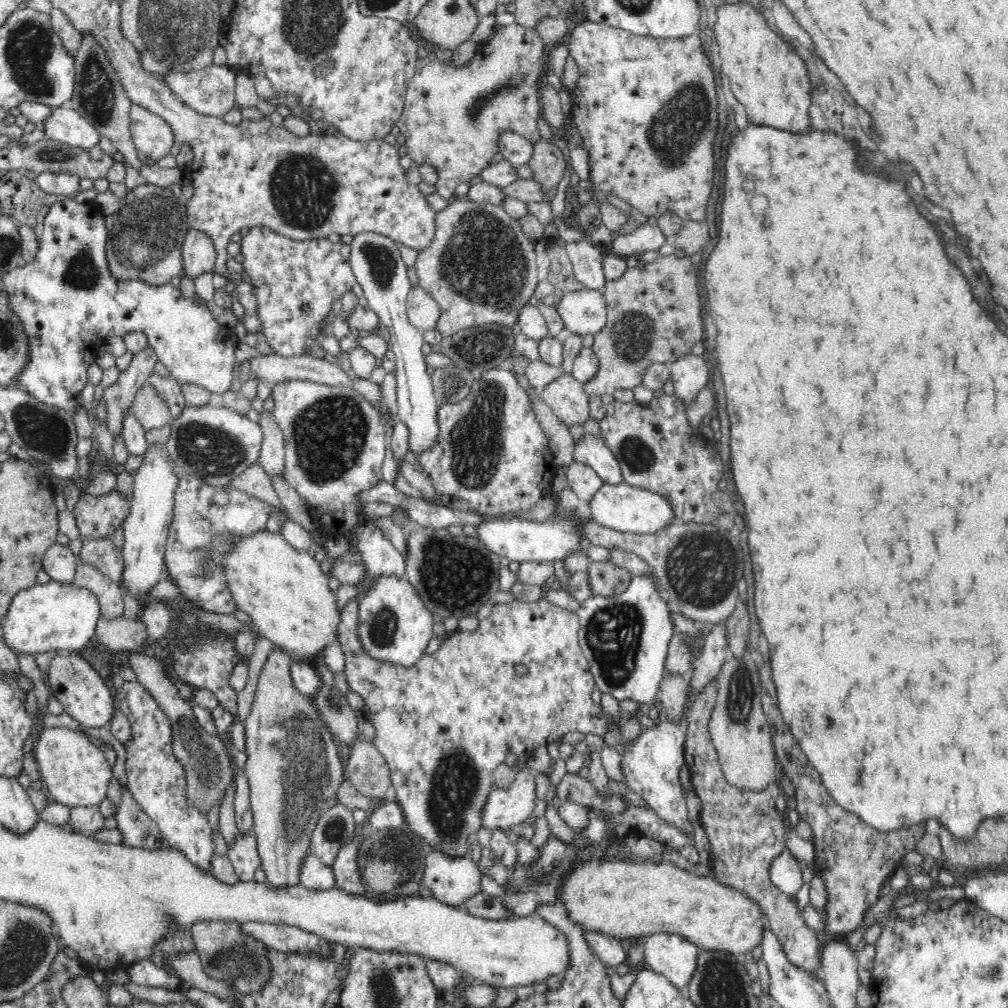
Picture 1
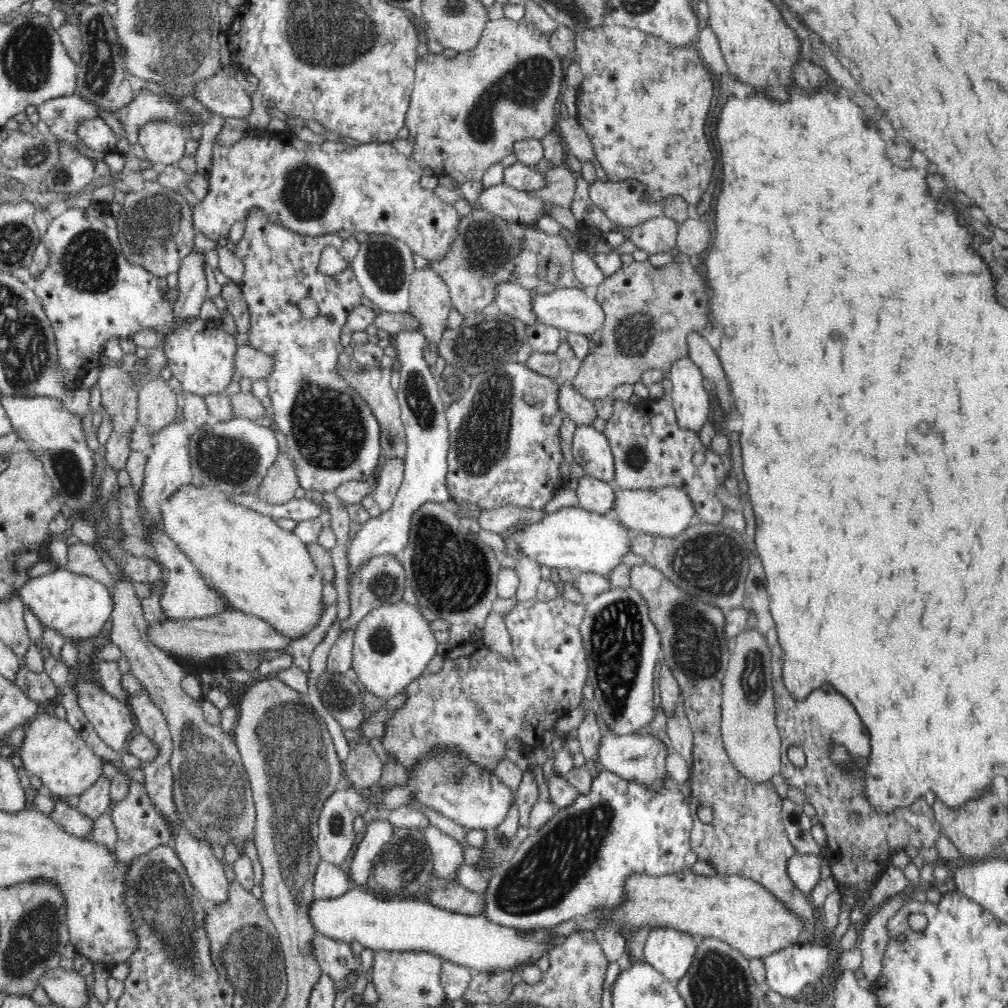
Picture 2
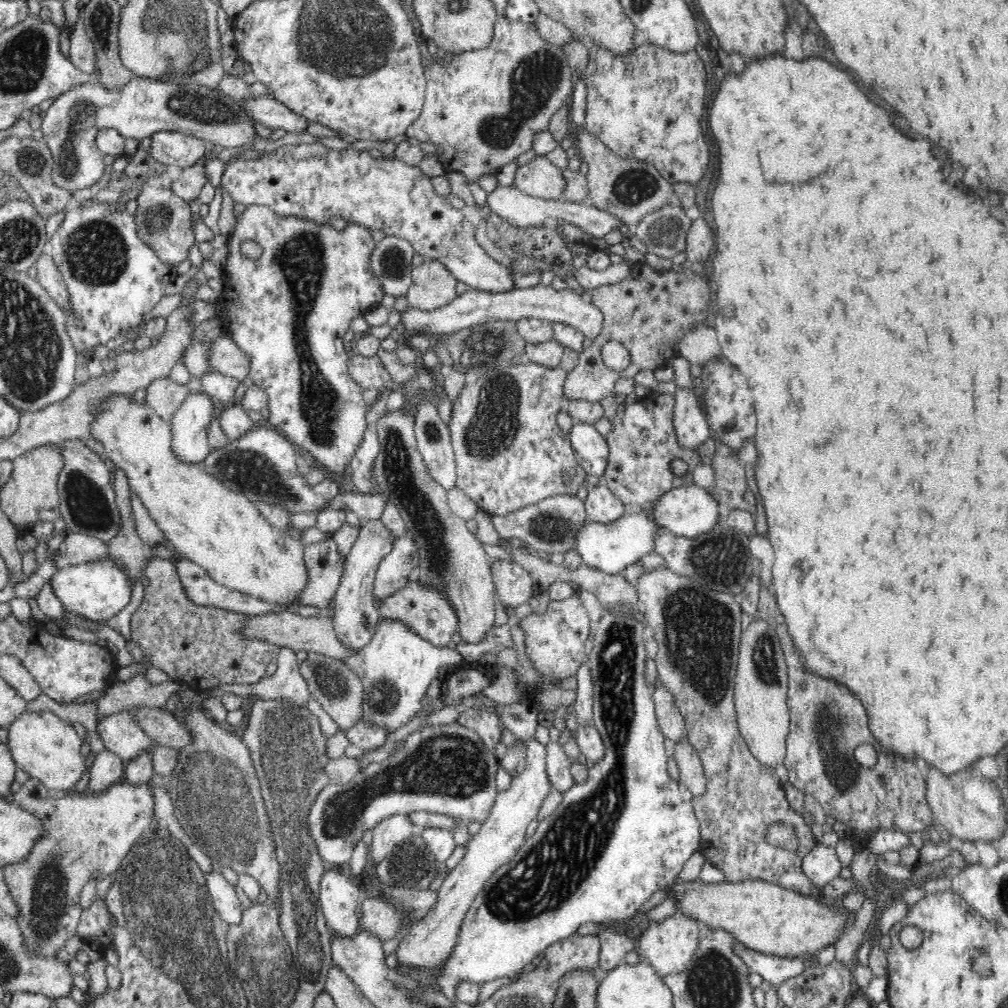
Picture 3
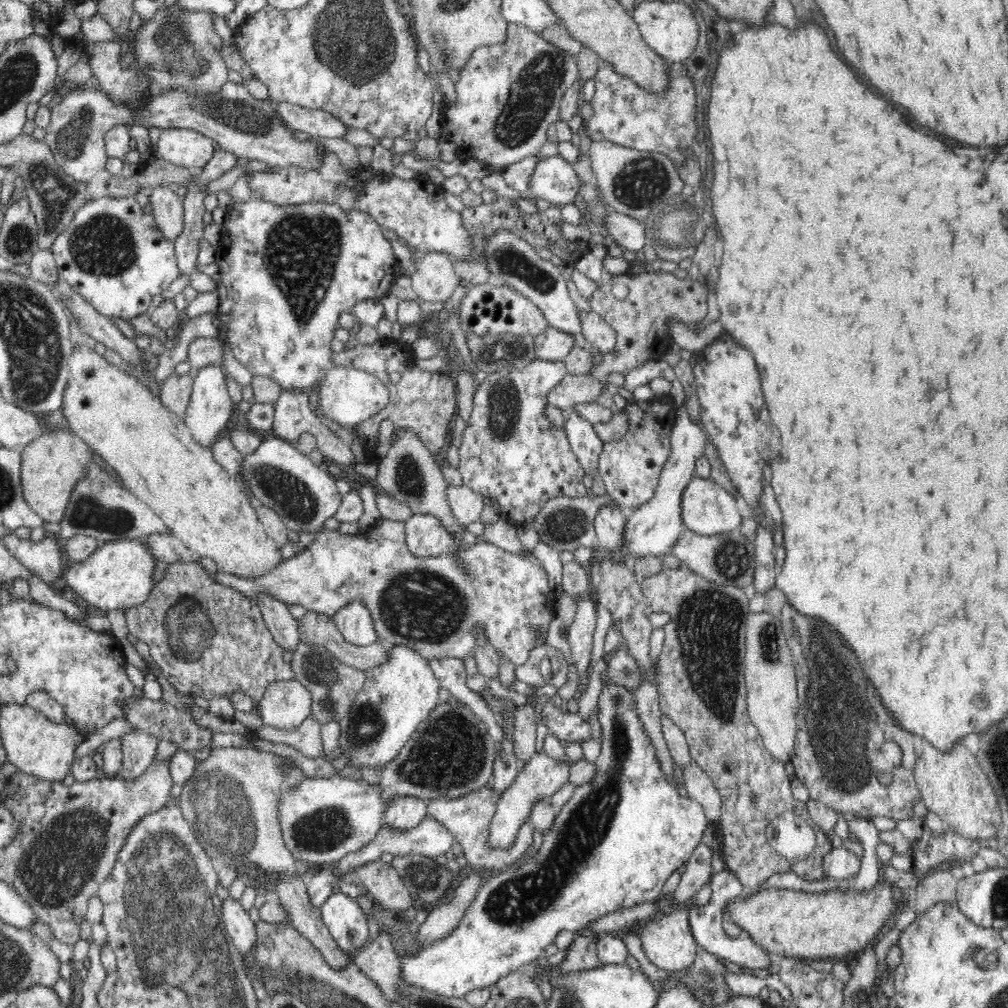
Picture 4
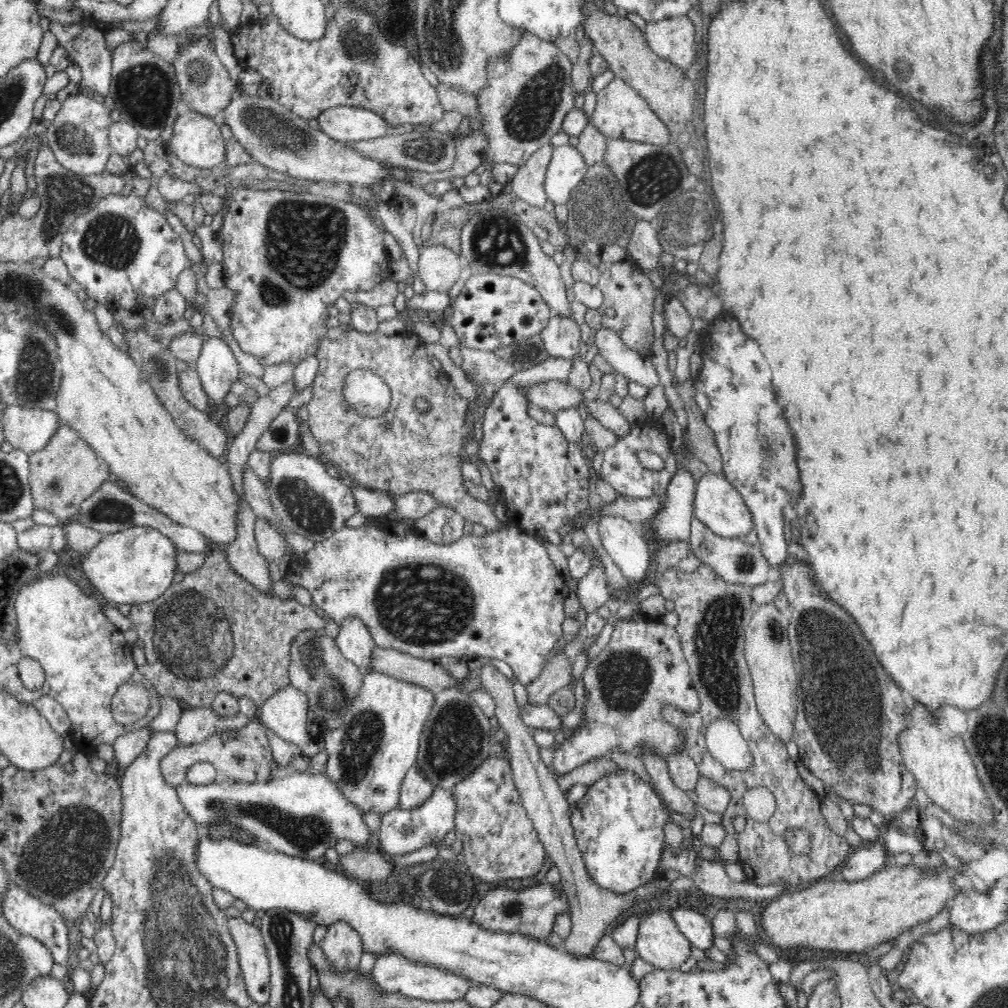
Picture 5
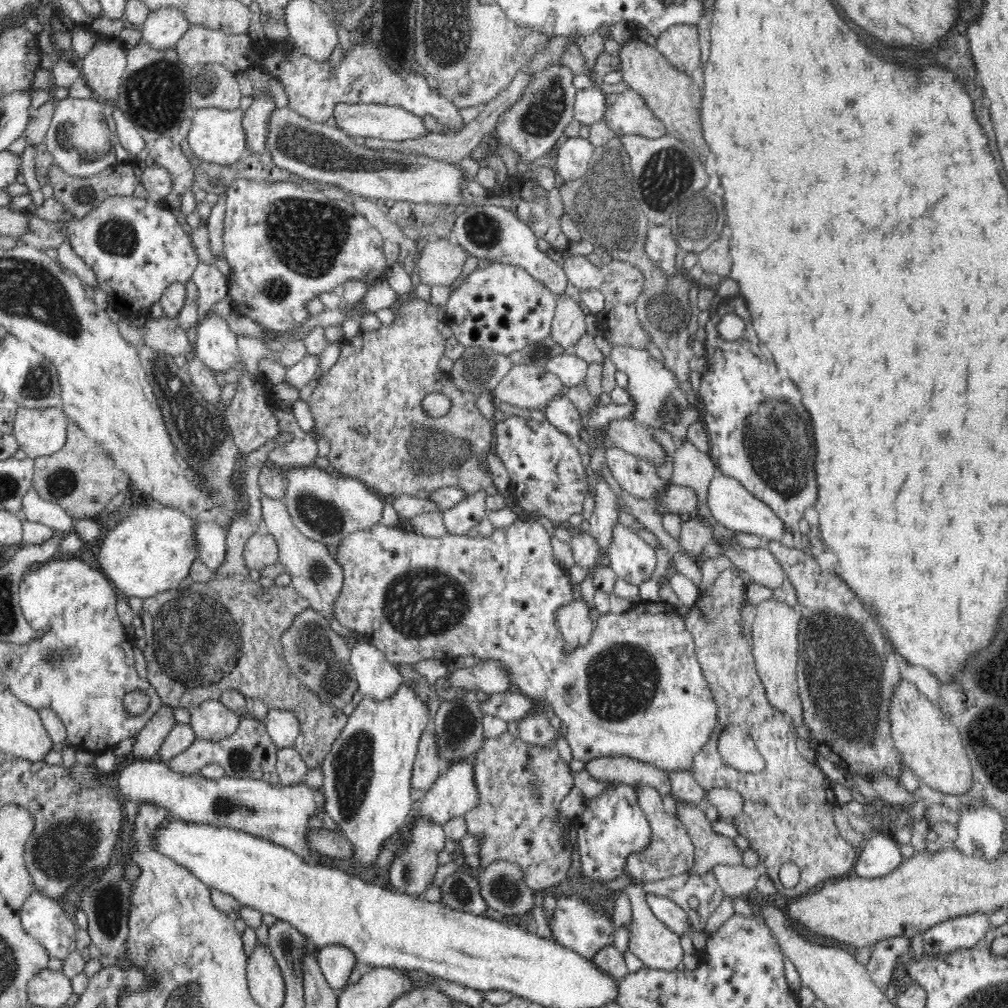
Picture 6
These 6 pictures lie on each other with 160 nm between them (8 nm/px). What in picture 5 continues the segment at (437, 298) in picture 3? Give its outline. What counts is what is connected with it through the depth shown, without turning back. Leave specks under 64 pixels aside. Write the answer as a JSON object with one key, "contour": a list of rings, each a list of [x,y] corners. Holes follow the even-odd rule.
{"contour":[[[427,246],[419,250],[418,272],[428,291],[450,290],[460,278],[464,265],[462,256],[444,246]]]}

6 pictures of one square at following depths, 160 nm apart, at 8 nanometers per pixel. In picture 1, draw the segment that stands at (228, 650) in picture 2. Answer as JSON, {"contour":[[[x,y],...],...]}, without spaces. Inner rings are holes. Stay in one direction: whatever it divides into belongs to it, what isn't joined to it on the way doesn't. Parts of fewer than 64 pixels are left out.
{"contour":[[[117,617],[111,620],[99,619],[94,638],[95,646],[111,652],[144,651],[147,648],[146,624],[138,618]]]}

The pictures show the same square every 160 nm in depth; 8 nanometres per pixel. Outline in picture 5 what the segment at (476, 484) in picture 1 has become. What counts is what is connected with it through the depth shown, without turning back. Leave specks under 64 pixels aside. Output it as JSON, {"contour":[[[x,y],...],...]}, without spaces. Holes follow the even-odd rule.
{"contour":[[[549,357],[532,365],[528,370],[518,370],[500,390],[497,390],[484,410],[483,436],[477,453],[487,464],[494,484],[501,487],[500,498],[506,507],[507,521],[558,546],[562,544],[564,522],[572,520],[578,512],[584,512],[589,508],[588,486],[592,475],[584,461],[585,452],[578,443],[568,440],[556,425],[543,425],[528,415],[525,390],[539,382],[568,381],[571,371],[572,360],[562,357]]]}

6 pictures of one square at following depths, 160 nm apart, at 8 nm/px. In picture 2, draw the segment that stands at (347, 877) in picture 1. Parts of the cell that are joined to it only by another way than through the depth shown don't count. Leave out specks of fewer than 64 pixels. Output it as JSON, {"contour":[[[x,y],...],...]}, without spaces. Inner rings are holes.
{"contour":[[[376,816],[375,820],[367,825],[364,838],[358,844],[350,866],[349,876],[354,882],[358,885],[367,884],[375,860],[382,854],[394,833],[395,827],[384,816]]]}

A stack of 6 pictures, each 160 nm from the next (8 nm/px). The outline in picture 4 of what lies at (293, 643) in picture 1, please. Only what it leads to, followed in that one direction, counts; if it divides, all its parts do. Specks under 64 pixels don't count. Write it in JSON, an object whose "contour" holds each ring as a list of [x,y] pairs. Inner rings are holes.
{"contour":[[[73,347],[67,363],[69,366],[70,378],[68,378],[68,386],[64,389],[62,406],[60,408],[63,412],[63,418],[68,422],[70,431],[82,438],[93,452],[98,453],[100,458],[105,460],[108,466],[114,468],[114,472],[121,478],[121,485],[132,494],[136,495],[138,499],[142,499],[144,504],[148,505],[148,507],[168,525],[170,534],[178,537],[189,549],[192,549],[196,554],[207,559],[209,563],[216,564],[216,567],[220,567],[222,574],[236,575],[237,578],[244,578],[245,580],[255,580],[268,574],[268,572],[274,572],[274,570],[276,570],[276,565],[282,562],[282,548],[277,546],[274,540],[268,538],[268,535],[265,533],[257,517],[255,506],[245,495],[246,492],[242,490],[238,481],[231,477],[228,471],[224,470],[222,465],[216,462],[211,447],[204,447],[196,442],[196,439],[194,439],[190,431],[188,431],[188,427],[184,426],[183,419],[176,415],[176,413],[172,413],[172,411],[168,410],[168,407],[164,406],[164,403],[160,401],[160,397],[154,397],[152,393],[150,393],[150,389],[142,385],[138,381],[138,378],[127,370],[124,364],[112,365],[106,360],[104,355],[98,354],[98,352],[89,347],[79,349]]]}

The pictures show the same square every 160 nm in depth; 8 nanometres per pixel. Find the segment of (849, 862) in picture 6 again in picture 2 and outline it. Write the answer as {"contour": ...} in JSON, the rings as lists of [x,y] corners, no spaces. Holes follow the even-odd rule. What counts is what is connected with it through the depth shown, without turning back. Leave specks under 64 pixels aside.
{"contour":[[[648,562],[631,568],[630,583],[648,603],[650,621],[660,635],[662,656],[679,684],[684,711],[693,731],[689,801],[693,818],[691,850],[697,859],[710,864],[716,875],[742,875],[766,887],[804,921],[801,943],[818,943],[818,923],[810,897],[802,893],[786,873],[788,860],[797,851],[784,828],[780,796],[770,780],[758,783],[744,779],[728,757],[720,736],[722,682],[731,658],[731,646],[724,632],[726,612],[712,604],[699,604],[697,598],[673,585]],[[702,804],[713,810],[710,823],[702,823],[696,816],[696,809]]]}

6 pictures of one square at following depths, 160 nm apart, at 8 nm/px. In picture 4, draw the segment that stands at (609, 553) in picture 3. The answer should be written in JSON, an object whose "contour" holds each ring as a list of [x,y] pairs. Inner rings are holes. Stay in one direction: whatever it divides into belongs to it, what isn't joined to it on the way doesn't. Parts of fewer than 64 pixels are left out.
{"contour":[[[684,406],[676,409],[675,419],[671,428],[670,456],[662,469],[659,483],[652,500],[640,505],[640,508],[632,512],[631,516],[628,517],[628,522],[626,522],[626,526],[624,526],[624,534],[622,534],[624,535],[624,550],[618,550],[621,551],[622,554],[628,552],[628,554],[634,554],[634,556],[638,558],[648,555],[658,556],[670,553],[672,546],[676,544],[678,536],[680,536],[680,532],[684,529],[682,526],[682,507],[680,507],[682,492],[684,492],[684,488],[688,486],[688,482],[694,477],[696,460],[704,454],[705,446],[708,442],[708,437],[706,436],[707,433],[704,431],[702,425],[690,420]]]}

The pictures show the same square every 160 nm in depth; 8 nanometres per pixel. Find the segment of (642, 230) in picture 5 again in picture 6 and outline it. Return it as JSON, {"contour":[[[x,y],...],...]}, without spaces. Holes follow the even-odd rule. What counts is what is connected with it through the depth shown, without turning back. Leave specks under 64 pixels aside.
{"contour":[[[651,224],[644,245],[644,252],[648,257],[660,265],[660,269],[666,275],[676,275],[681,272],[674,265],[674,258],[678,252],[678,244],[670,228],[660,228],[656,224]]]}

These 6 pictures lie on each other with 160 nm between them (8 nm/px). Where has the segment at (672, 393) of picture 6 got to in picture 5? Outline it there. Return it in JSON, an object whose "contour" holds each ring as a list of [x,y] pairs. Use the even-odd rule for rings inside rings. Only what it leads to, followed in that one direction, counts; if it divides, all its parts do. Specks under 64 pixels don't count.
{"contour":[[[602,326],[594,338],[599,353],[612,364],[616,375],[622,375],[629,382],[637,382],[646,388],[661,384],[650,358],[644,358],[628,348],[615,330]]]}

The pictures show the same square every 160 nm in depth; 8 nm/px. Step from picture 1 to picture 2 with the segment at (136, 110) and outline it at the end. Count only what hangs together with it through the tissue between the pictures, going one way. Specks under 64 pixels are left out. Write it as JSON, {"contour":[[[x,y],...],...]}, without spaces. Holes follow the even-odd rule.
{"contour":[[[155,121],[146,124],[140,131],[137,143],[142,146],[146,157],[154,164],[177,165],[178,161],[185,156],[184,148],[188,136],[186,132],[178,125],[166,123],[164,121]]]}

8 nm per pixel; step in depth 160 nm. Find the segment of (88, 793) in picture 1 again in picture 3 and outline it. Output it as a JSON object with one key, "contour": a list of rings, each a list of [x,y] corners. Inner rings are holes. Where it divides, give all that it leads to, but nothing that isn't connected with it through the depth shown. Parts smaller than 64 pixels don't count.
{"contour":[[[25,711],[7,729],[7,744],[18,769],[37,778],[50,790],[74,790],[76,782],[85,770],[86,756],[81,750],[82,740],[72,725],[51,711]]]}

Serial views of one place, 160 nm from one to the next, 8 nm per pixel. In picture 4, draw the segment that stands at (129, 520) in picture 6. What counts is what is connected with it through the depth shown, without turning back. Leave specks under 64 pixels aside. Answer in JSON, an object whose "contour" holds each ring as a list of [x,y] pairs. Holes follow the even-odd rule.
{"contour":[[[142,538],[116,539],[101,544],[88,558],[70,563],[63,577],[68,587],[90,606],[112,612],[126,611],[149,598],[155,588],[156,557]]]}

